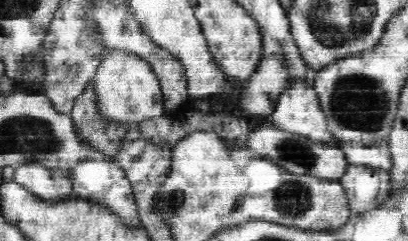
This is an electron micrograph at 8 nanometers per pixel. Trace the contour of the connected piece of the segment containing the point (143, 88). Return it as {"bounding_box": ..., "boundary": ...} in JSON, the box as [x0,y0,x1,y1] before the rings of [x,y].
{"bounding_box":[93,48,165,128],"boundary":[[[122,48],[109,51],[98,66],[93,81],[100,101],[100,111],[110,118],[126,120],[127,128],[130,124],[139,124],[145,119],[165,114],[165,98],[159,77],[153,66],[135,52]]]}

